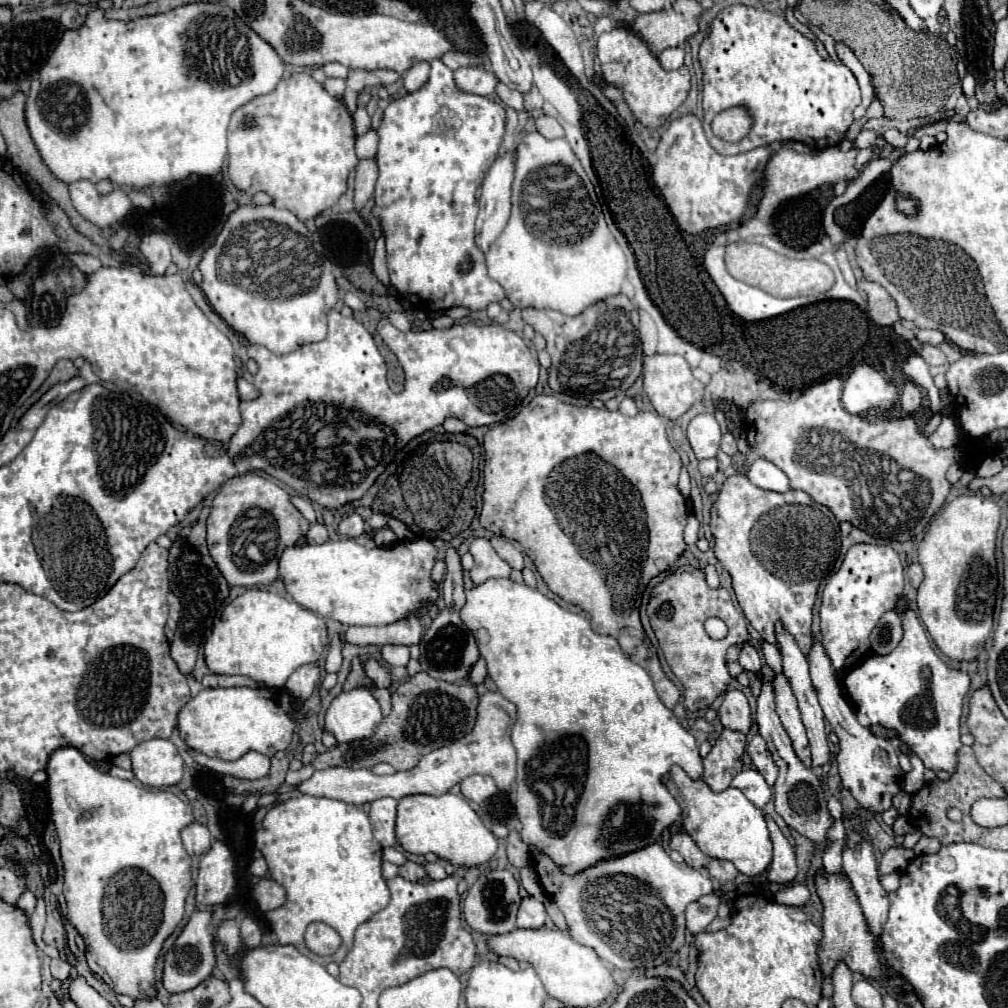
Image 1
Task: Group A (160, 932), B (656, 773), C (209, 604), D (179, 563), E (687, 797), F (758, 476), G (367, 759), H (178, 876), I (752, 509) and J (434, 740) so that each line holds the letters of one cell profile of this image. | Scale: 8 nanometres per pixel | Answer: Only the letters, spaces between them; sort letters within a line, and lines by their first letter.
A H
B
C D
E
F
G J
I

